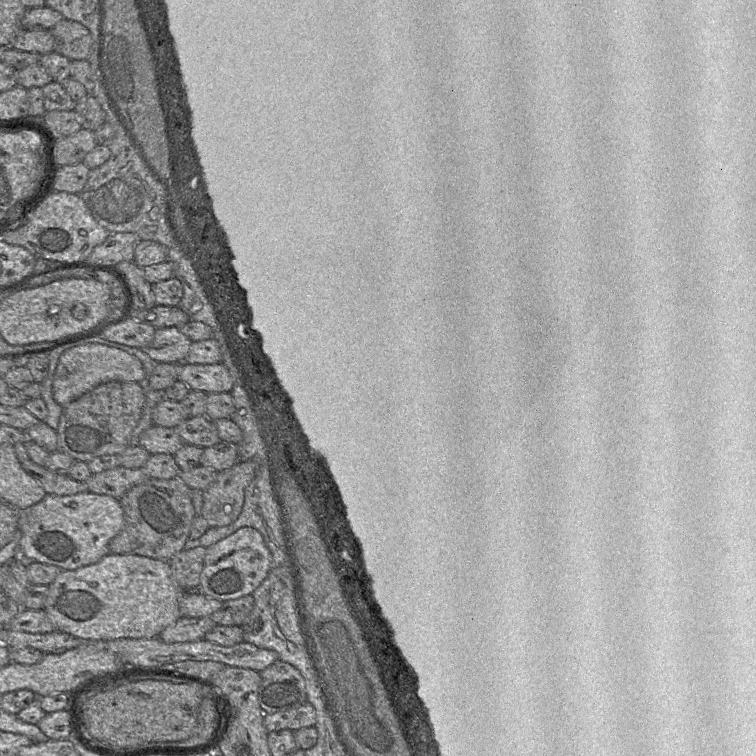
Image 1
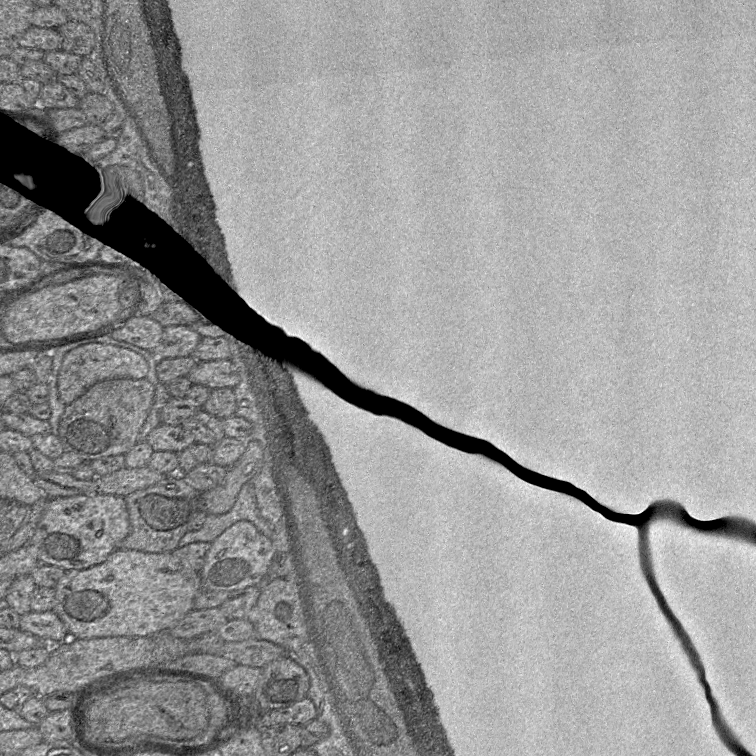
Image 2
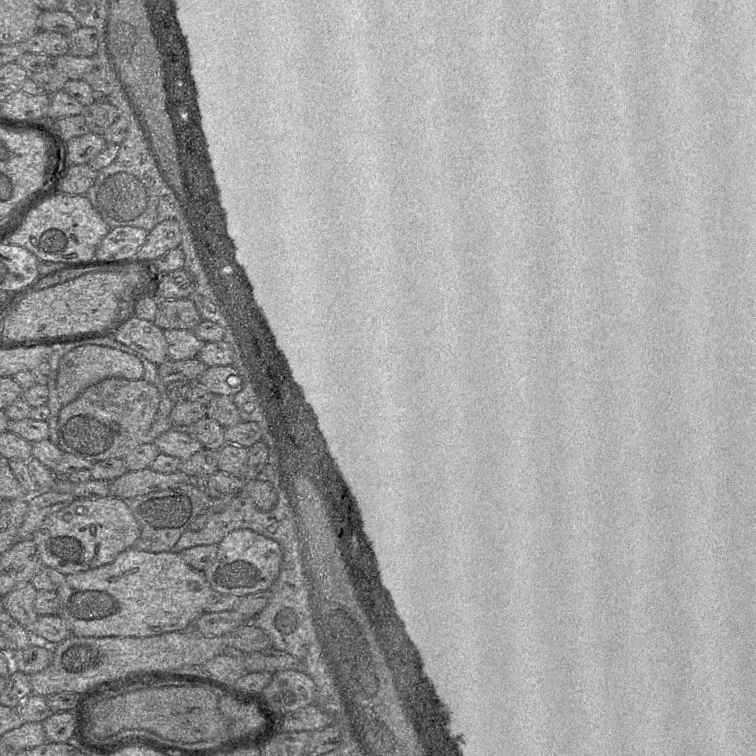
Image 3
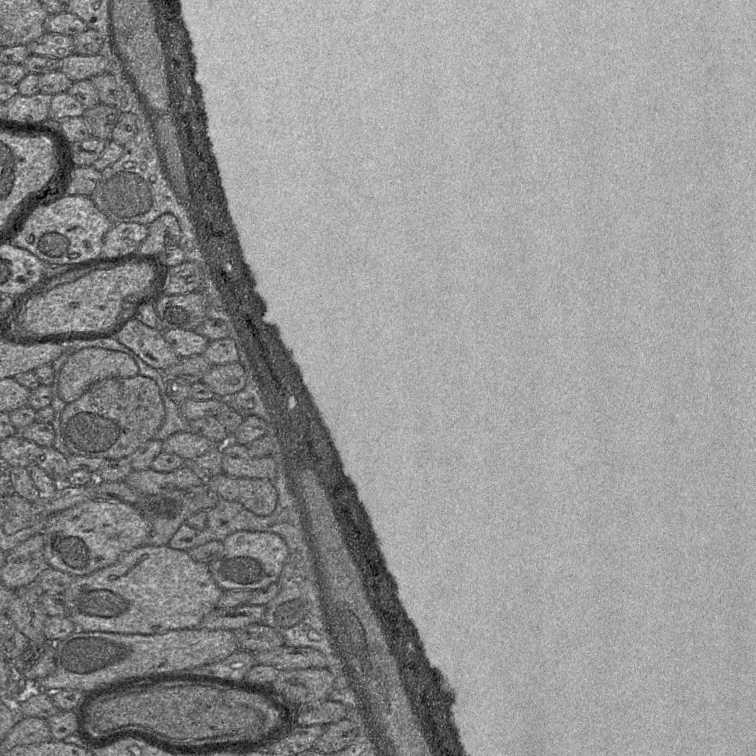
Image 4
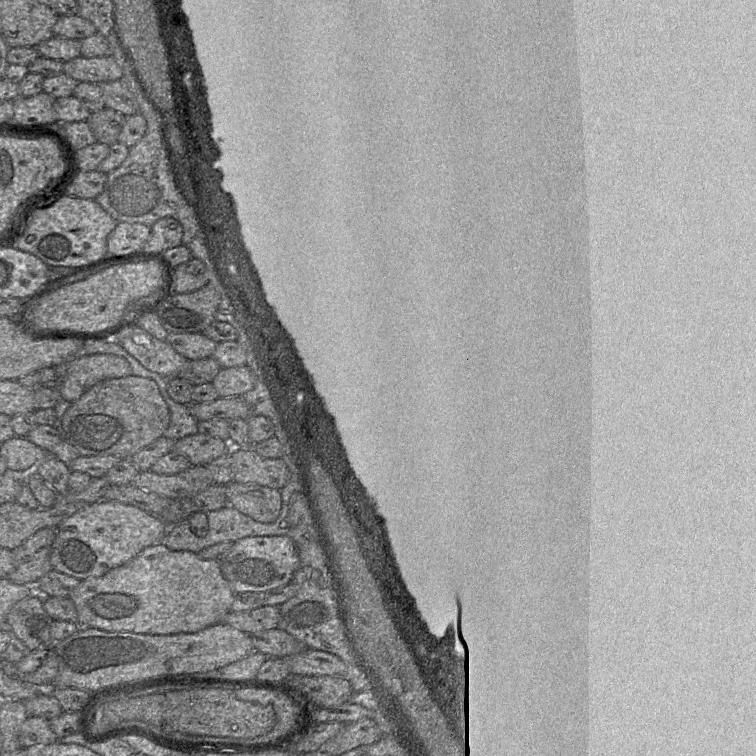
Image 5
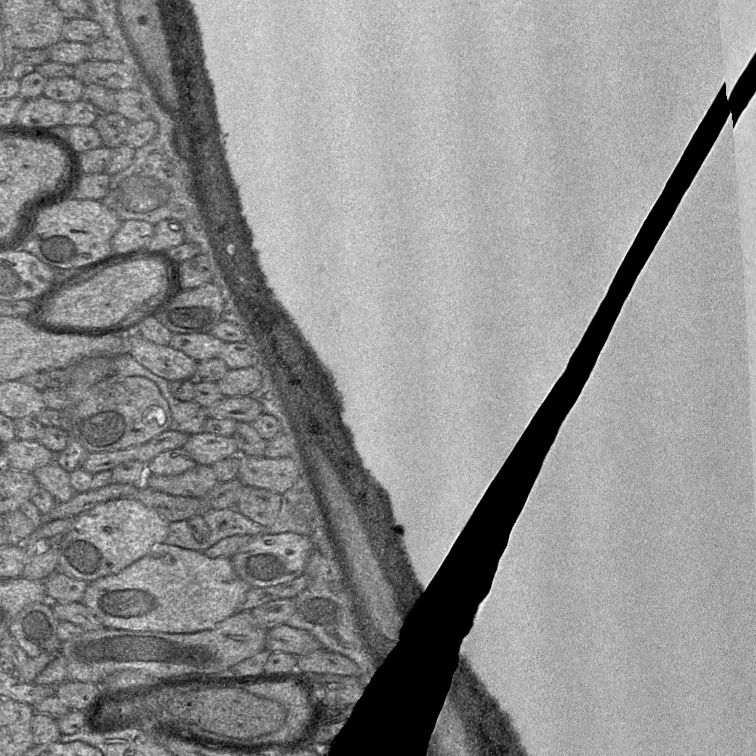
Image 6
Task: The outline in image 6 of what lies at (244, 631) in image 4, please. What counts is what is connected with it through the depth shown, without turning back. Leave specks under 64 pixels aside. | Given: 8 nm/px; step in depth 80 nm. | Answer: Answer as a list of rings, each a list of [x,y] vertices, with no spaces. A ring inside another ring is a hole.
[[[287,624],[267,631],[265,648],[273,652],[284,652],[300,657],[324,649],[321,643],[308,632]]]

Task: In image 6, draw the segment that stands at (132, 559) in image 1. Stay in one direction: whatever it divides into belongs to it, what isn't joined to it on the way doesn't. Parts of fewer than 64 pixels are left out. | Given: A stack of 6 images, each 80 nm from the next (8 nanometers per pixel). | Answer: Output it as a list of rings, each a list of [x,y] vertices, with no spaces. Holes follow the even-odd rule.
[[[161,543],[153,546],[153,548],[145,556],[132,563],[119,573],[108,575],[88,583],[81,603],[91,609],[93,613],[100,619],[104,628],[107,629],[191,634],[212,629],[219,625],[223,620],[236,613],[239,610],[246,593],[251,588],[252,587],[248,583],[236,575],[229,558],[209,558],[203,552]]]

